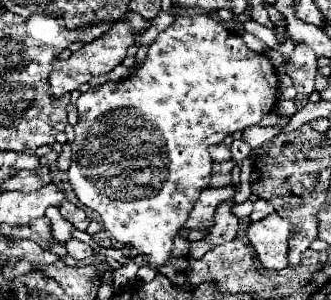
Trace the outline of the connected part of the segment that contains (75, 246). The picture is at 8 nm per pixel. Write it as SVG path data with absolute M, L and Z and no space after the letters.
M76 239L66 241L66 249L68 249L68 255L74 257L74 259L78 259L78 261L84 261L84 259L88 259L88 257L94 255L94 251L92 251L90 245L86 245L82 241L76 241Z

